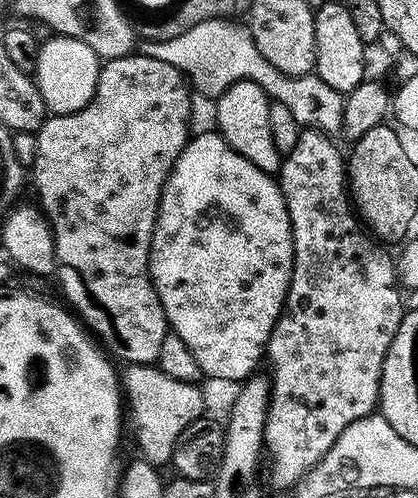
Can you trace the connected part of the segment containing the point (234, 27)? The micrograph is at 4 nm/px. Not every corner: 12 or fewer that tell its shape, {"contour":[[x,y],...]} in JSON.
{"contour":[[210,18],[138,52],[198,95],[253,80],[301,127],[338,128],[343,99],[319,75],[287,75],[248,24]]}

